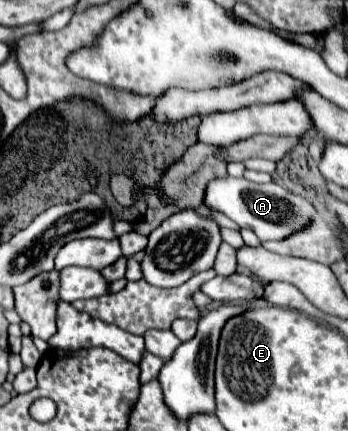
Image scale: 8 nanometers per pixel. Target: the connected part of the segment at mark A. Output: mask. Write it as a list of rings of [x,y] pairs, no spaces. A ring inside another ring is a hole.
[[[235,177],[213,179],[205,191],[205,203],[215,211],[225,213],[239,227],[253,229],[261,241],[285,239],[293,231],[299,231],[301,227],[305,227],[311,217],[315,217],[315,209],[311,207],[307,199],[293,195],[291,191],[285,191],[277,183],[257,185],[243,177],[241,179],[235,179]]]

